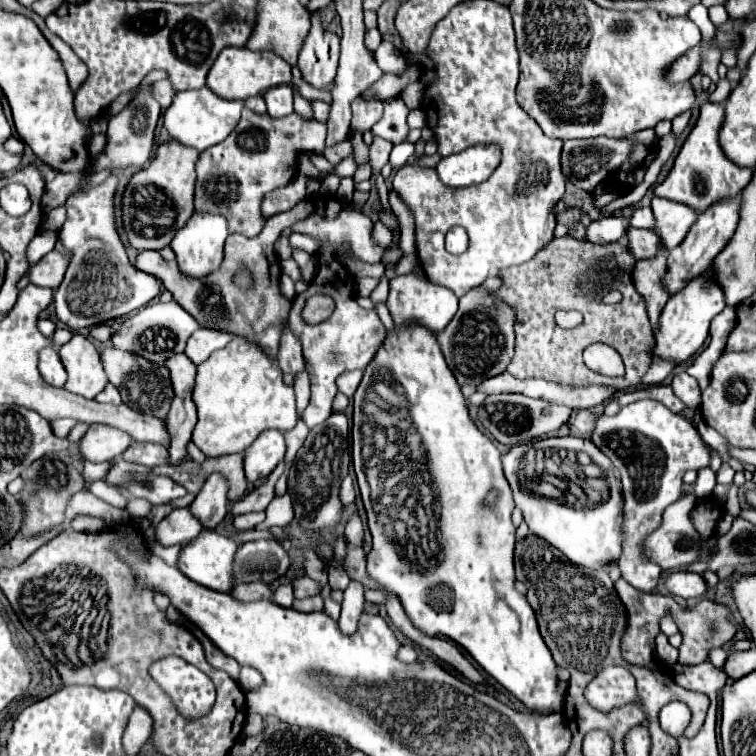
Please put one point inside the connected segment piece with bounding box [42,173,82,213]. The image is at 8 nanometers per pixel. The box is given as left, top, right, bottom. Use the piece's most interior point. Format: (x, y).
(57, 190)

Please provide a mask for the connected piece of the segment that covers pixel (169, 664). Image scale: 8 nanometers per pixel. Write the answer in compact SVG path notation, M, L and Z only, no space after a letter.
M166 657L150 665L150 677L174 701L174 707L186 719L198 719L210 713L216 691L206 673L180 657Z

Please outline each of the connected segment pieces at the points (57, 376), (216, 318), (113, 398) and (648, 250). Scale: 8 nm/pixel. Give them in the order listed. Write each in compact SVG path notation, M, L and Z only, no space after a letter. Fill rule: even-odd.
M42 349L40 351L40 363L38 363L38 369L42 373L42 377L54 385L54 387L64 387L66 383L66 371L64 371L64 365L58 357L58 351L56 349Z
M300 201L294 209L270 217L266 221L262 233L252 239L242 237L238 233L230 235L226 239L226 247L224 247L226 255L224 255L222 269L208 275L206 279L200 279L200 281L184 277L178 271L176 261L164 261L158 251L140 251L134 261L134 267L158 277L162 281L162 285L174 295L174 301L180 303L180 307L184 307L192 317L198 319L200 327L240 335L240 337L248 339L250 343L260 345L270 357L276 357L278 337L282 337L282 327L286 325L286 317L288 317L292 303L278 289L280 259L274 251L274 243L284 229L288 229L288 227L292 227L292 223L308 217L312 211L314 211L312 203ZM242 269L246 269L252 275L252 285L246 289L238 287L238 291L236 291L234 277ZM236 293L238 293L238 301L236 301Z
M108 383L108 385L104 387L104 391L98 393L94 399L96 399L98 403L114 403L114 405L120 405L120 403L122 403L120 393L118 393L118 389L116 389L112 383Z
M628 227L626 239L628 239L628 249L636 259L654 257L656 251L658 251L658 243L660 243L658 237L654 235L654 231L650 231L650 229L634 229L634 227Z

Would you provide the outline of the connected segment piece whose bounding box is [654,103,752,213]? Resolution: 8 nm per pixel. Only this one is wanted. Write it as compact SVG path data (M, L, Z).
M704 103L700 107L700 117L686 137L680 153L674 159L674 165L668 177L654 187L654 195L670 201L684 203L698 213L704 213L714 201L722 201L726 197L736 197L752 179L752 169L742 169L734 165L718 145L718 131L724 119L724 107L718 103Z

